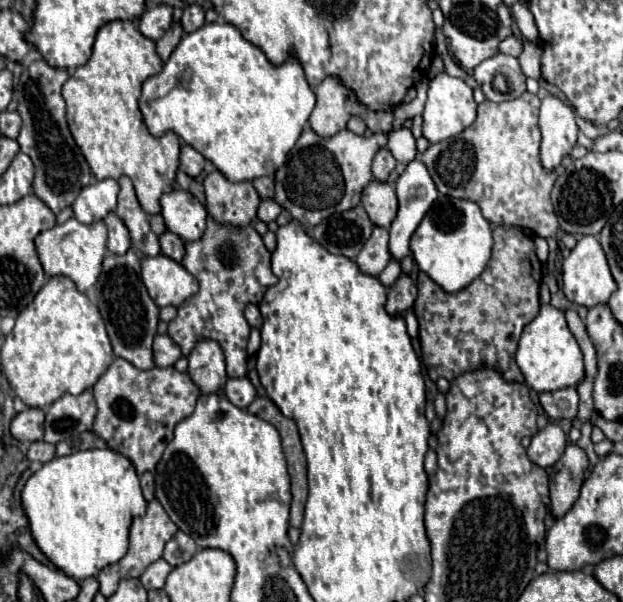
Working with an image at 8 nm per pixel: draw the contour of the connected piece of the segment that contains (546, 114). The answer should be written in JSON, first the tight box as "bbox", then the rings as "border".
{"bbox":[539,94,577,172],"border":[[[547,94],[541,100],[539,112],[541,128],[541,164],[547,172],[561,166],[561,160],[571,154],[577,142],[577,124],[573,110],[559,98]]]}

